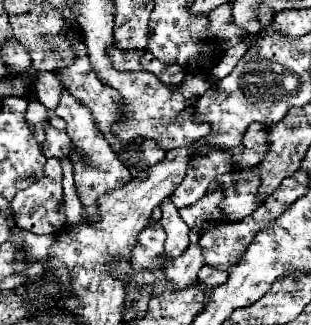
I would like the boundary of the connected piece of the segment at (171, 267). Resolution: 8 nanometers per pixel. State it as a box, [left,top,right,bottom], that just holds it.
[164,244,204,288]

